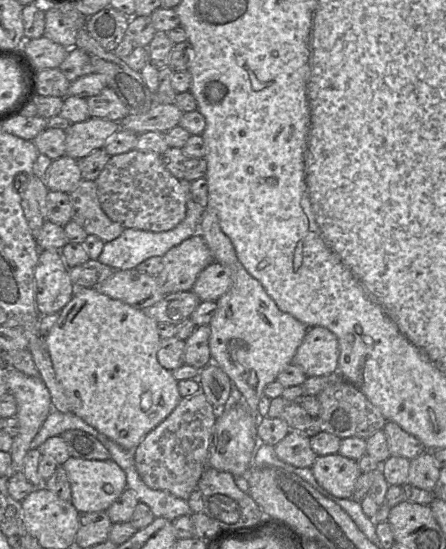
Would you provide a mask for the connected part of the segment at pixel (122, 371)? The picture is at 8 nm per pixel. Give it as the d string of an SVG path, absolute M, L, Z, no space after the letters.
M95 287L78 288L71 300L63 307L58 314L58 319L50 330L44 334L44 341L52 360L52 365L58 381L61 383L69 400L71 413L83 419L87 424L116 442L121 447L134 450L143 438L174 410L181 400L178 391L178 381L173 377L172 372L158 362L157 352L161 337L157 328L158 322L147 316L142 309L135 308L120 300L113 299Z

